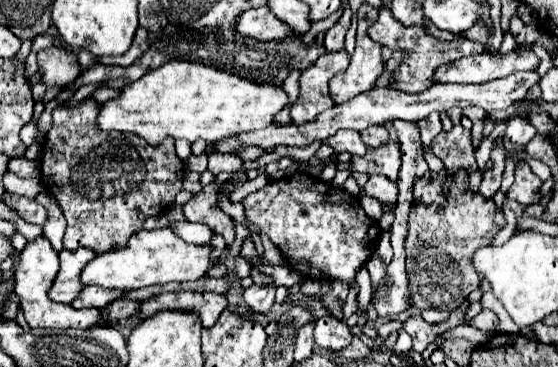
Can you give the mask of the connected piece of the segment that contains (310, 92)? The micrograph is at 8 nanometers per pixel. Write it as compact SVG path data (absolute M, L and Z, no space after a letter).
M346 51L324 53L318 57L318 61L310 69L302 71L300 95L296 103L290 105L290 115L294 125L310 123L318 117L318 113L334 107L328 81L334 77L336 71L346 69L348 63L350 63L350 55Z

